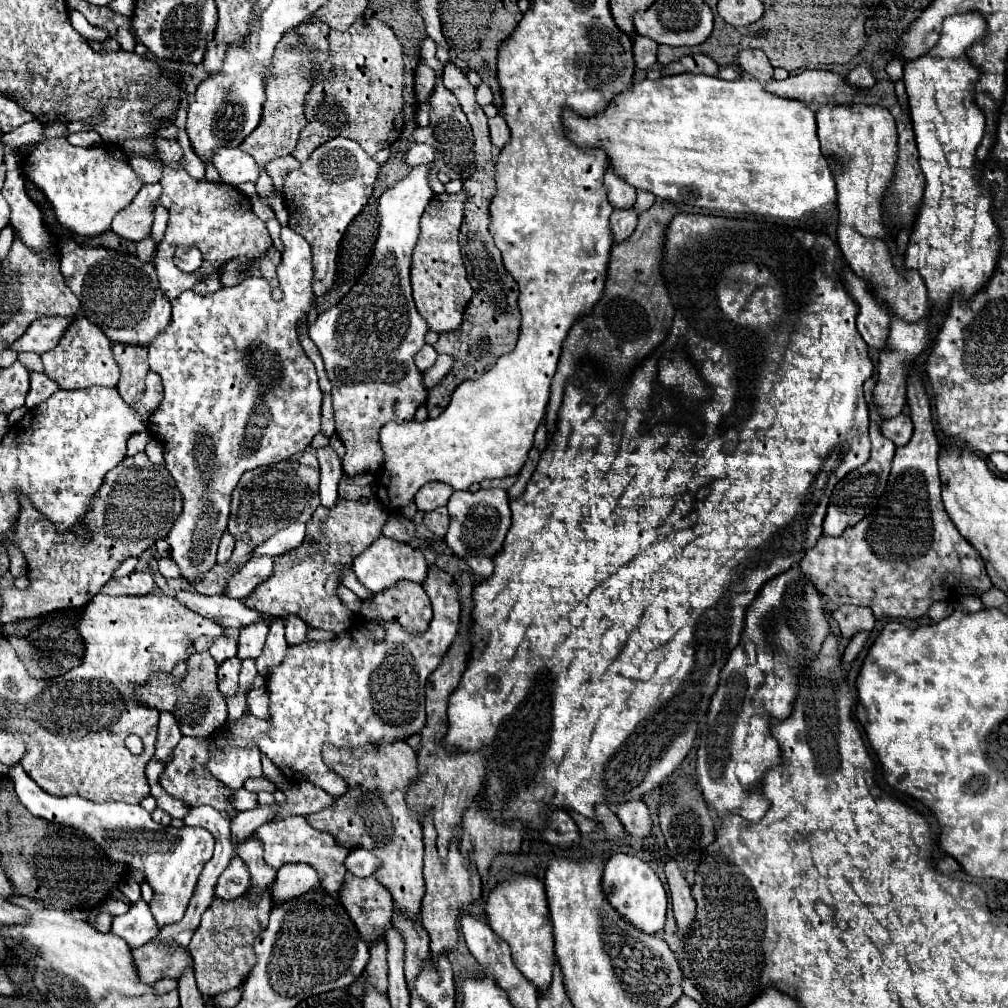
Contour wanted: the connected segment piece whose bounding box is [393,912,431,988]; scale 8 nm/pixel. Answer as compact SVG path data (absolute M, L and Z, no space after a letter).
M395 912L393 924L401 930L405 938L405 978L411 988L411 982L419 976L419 970L423 970L423 962L429 962L429 936L423 932L421 922L407 920L403 914Z

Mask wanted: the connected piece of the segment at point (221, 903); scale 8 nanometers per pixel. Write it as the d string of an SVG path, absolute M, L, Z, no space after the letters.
M255 834L237 846L237 856L247 864L251 874L251 888L247 894L235 900L219 900L215 898L213 904L205 910L199 930L195 930L193 940L189 944L189 952L195 962L195 978L197 986L203 996L215 996L227 990L237 988L249 974L251 966L255 966L255 952L253 942L267 928L269 912L271 912L271 898L269 898L269 884L275 880L277 870L265 864L263 860L263 842L255 838Z

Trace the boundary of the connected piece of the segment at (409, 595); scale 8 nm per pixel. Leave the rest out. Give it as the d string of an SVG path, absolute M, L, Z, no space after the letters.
M403 580L381 594L375 594L371 602L363 602L361 616L365 620L399 622L409 632L421 634L431 620L431 602L421 584Z

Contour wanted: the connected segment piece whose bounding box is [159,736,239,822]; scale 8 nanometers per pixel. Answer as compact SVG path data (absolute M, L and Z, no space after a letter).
M183 736L179 740L179 746L175 746L173 750L171 762L165 764L165 770L159 776L159 784L163 786L163 790L169 796L183 800L189 808L191 806L215 806L215 810L219 810L231 822L239 814L239 810L231 810L231 802L227 802L227 798L231 798L233 792L223 788L217 778L211 778L211 774L207 774L207 768L205 768L207 758L211 758L211 740L209 738L205 740L205 738Z

